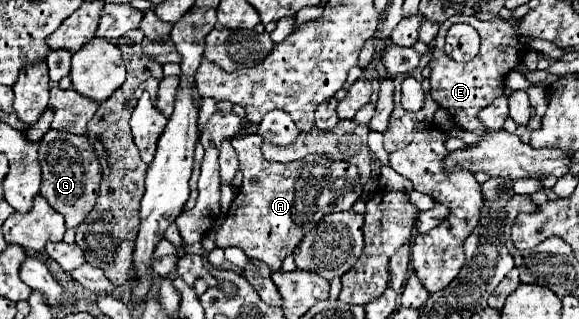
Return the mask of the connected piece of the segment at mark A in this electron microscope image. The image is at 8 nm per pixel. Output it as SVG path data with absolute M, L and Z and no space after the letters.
M236 135L232 139L244 181L218 231L216 247L240 247L250 259L264 261L270 271L278 271L282 261L324 215L346 211L354 205L362 185L358 169L350 163L320 155L306 155L292 163L270 163L262 157L260 145L258 135Z

